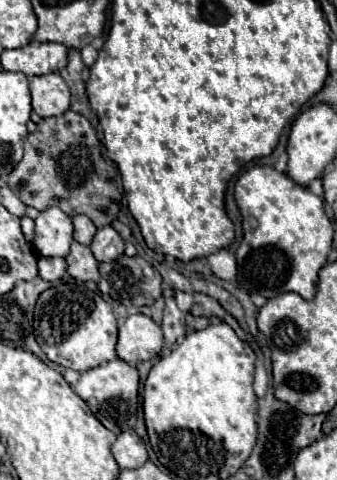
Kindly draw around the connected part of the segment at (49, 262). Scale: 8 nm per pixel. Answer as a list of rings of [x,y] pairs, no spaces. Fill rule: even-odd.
[[[39,257],[39,277],[43,281],[57,281],[67,271],[63,257]]]

